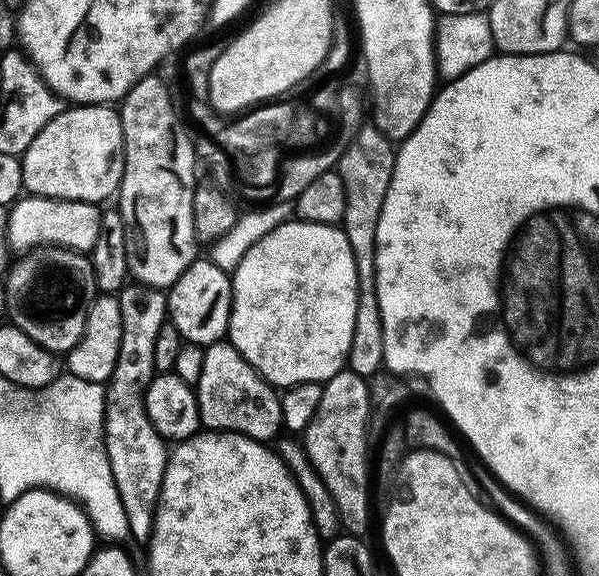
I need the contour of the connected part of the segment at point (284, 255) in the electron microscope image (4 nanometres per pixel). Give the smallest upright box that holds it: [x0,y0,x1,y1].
[228,219,358,387]

